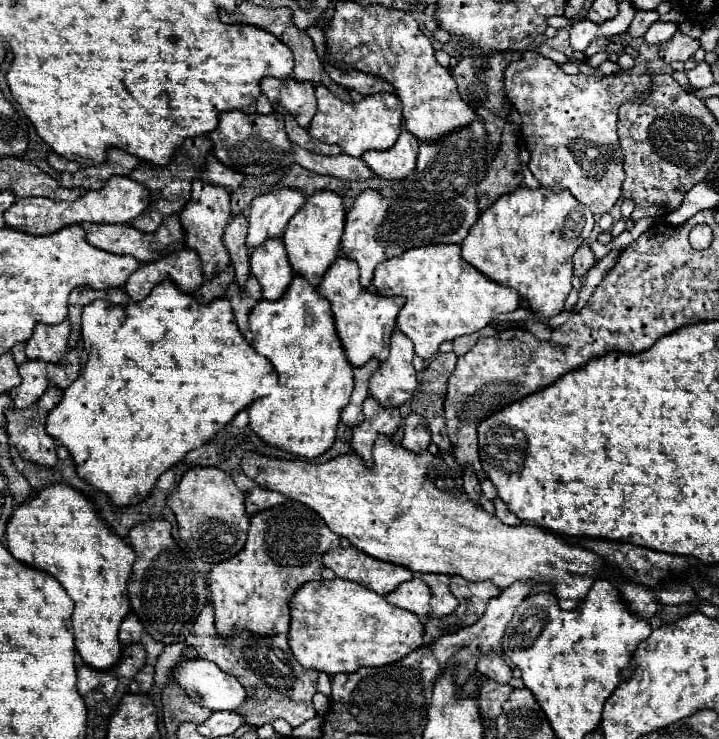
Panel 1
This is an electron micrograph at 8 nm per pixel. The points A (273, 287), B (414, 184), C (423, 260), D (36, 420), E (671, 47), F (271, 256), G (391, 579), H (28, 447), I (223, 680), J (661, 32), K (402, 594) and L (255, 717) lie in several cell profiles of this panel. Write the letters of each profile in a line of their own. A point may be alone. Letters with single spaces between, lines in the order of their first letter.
A F
B
C
D H
E
G
I
J
K
L

